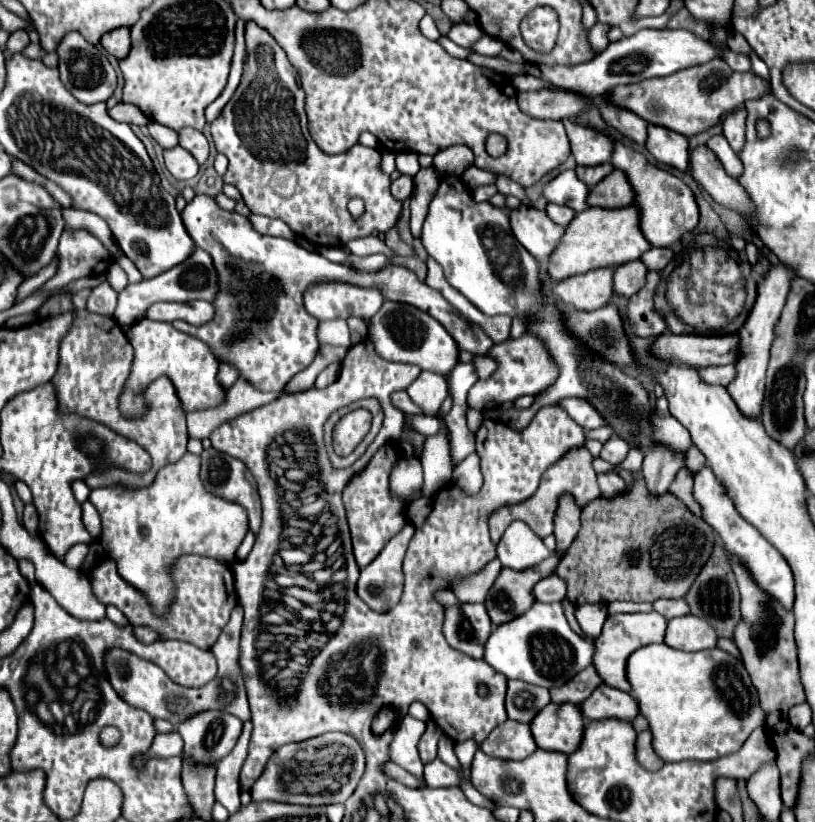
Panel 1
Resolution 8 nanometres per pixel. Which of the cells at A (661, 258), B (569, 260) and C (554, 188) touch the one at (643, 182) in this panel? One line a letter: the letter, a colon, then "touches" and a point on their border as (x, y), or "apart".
A: touches (662, 247)
B: touches (639, 224)
C: apart

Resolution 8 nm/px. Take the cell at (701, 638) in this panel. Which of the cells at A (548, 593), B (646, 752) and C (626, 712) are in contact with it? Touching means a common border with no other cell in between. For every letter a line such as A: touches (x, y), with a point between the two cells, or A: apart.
A: apart
B: apart
C: apart

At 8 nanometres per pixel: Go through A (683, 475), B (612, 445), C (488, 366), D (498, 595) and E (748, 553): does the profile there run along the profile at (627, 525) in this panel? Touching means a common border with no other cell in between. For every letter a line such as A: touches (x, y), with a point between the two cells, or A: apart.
A: touches (684, 503)
B: apart
C: apart
D: touches (560, 561)
E: touches (710, 526)

